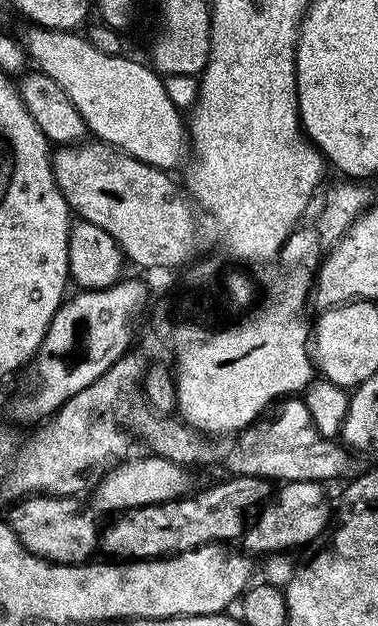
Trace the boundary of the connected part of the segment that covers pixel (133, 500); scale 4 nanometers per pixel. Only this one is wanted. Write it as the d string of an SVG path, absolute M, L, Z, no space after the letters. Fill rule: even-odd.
M130 456L107 469L92 494L92 498L98 501L97 509L99 511L101 511L100 509L118 510L114 512L139 510L161 502L176 502L191 493L189 474L191 471L185 465L174 463L170 459L147 457L134 458L134 456Z

